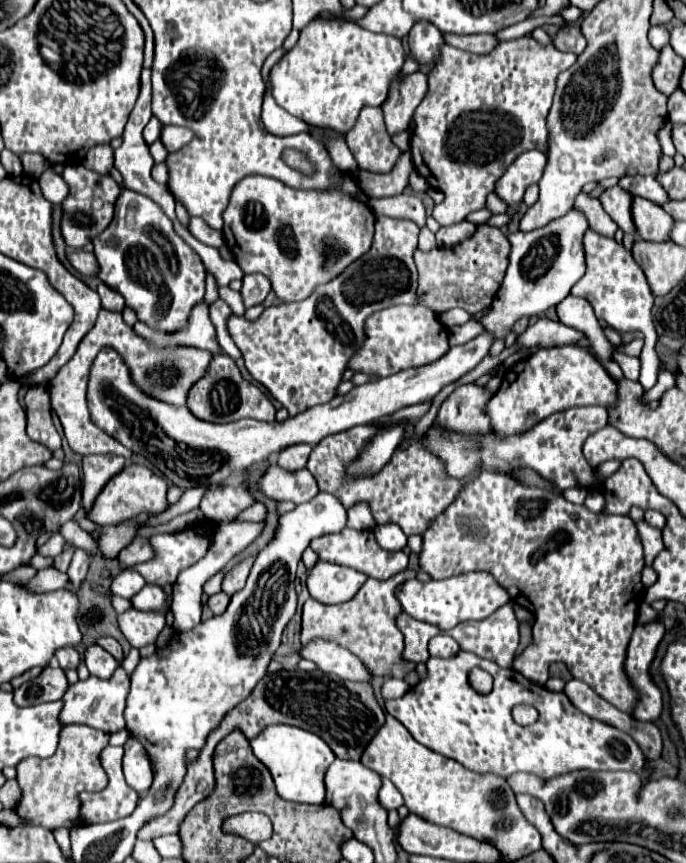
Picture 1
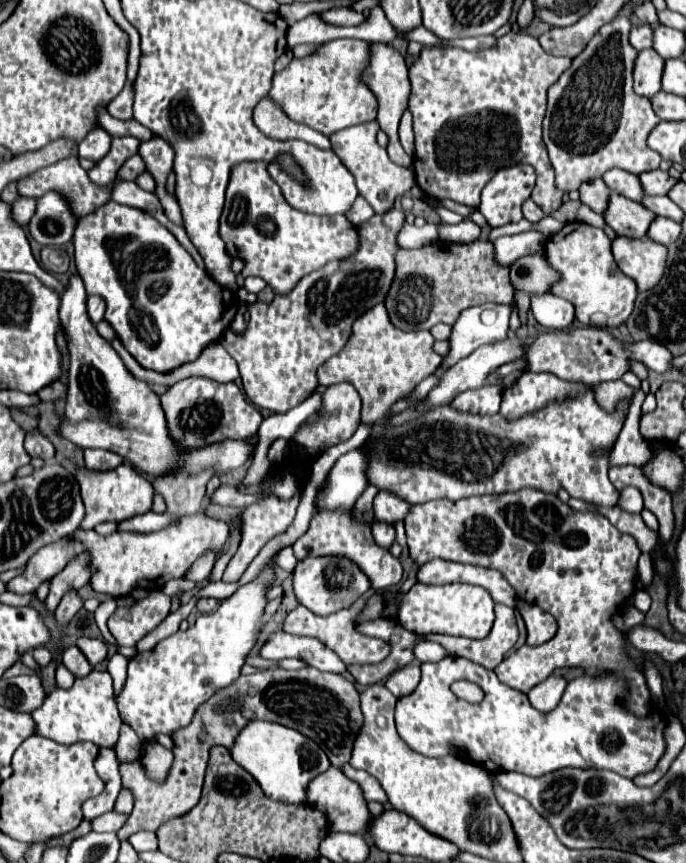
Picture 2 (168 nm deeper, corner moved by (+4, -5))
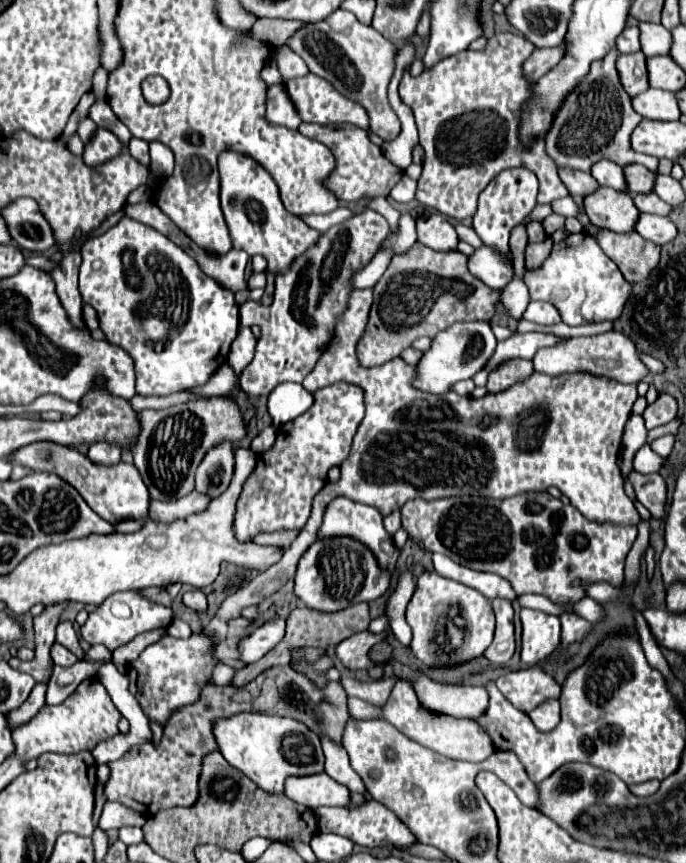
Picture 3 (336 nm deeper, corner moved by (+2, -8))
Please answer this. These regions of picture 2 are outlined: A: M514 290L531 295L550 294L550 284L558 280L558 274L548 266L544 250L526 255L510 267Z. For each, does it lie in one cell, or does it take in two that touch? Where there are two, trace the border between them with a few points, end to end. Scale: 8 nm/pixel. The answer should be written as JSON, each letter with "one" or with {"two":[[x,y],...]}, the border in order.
{"A":"one"}

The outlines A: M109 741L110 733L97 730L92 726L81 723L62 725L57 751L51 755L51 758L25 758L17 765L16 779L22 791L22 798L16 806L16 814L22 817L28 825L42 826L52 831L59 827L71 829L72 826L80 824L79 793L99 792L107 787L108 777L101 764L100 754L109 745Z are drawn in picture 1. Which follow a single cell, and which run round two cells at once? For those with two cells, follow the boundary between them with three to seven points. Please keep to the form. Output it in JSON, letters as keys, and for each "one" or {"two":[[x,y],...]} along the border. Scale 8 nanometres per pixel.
{"A":"one"}

